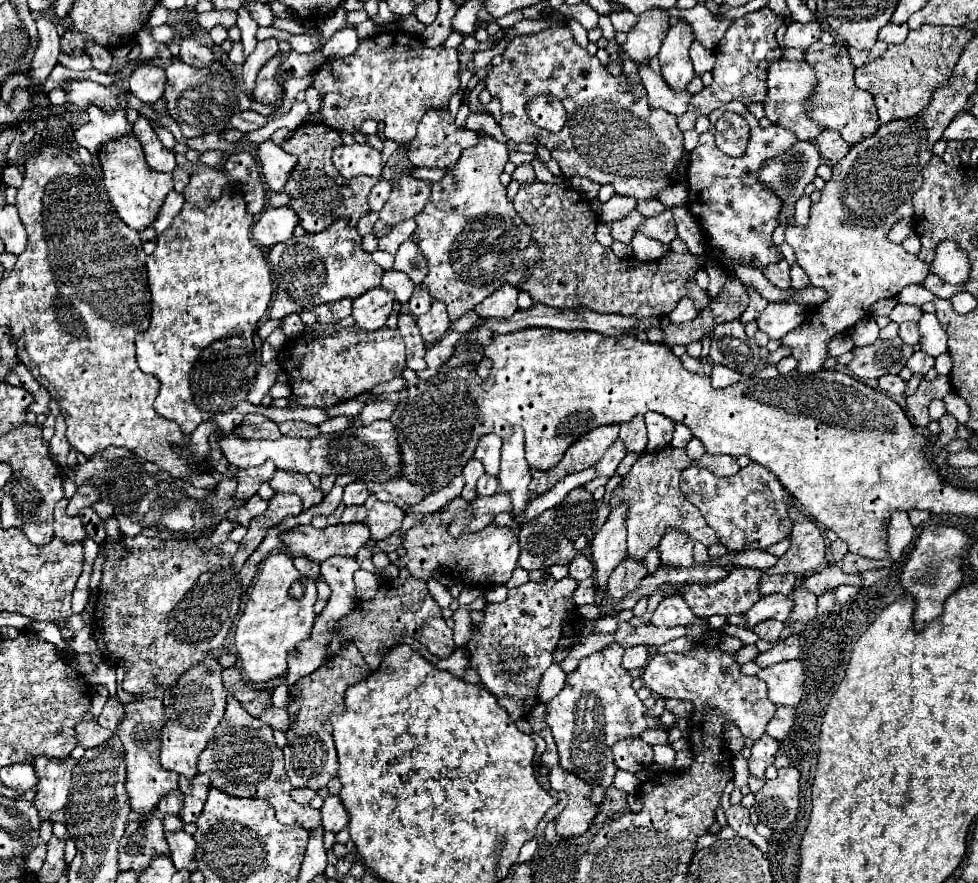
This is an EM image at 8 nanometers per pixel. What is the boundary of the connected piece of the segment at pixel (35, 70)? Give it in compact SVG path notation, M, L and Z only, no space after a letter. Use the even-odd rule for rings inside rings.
M36 14L36 26L38 26L38 34L40 34L40 46L34 54L28 76L34 82L44 84L44 80L52 72L52 68L58 64L60 36L58 36L58 30L54 26L54 20L46 14Z

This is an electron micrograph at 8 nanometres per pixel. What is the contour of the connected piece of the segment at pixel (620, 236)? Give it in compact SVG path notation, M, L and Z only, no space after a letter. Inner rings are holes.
M634 208L634 210L632 210L630 214L626 214L624 218L610 222L612 238L614 238L614 240L620 240L620 242L630 244L630 240L632 240L632 236L634 236L634 232L636 232L636 226L638 226L638 222L640 222L640 218L644 218L644 216Z

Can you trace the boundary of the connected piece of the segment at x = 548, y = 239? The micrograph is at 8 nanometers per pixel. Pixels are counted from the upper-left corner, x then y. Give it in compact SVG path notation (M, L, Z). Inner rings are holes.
M532 182L532 184L520 184L518 194L514 198L514 208L518 214L532 224L532 232L536 242L540 242L544 250L544 258L536 264L536 270L532 270L532 278L520 286L522 290L530 292L534 304L546 304L554 308L588 308L594 312L612 312L622 316L634 316L638 320L650 318L650 316L664 316L670 314L678 300L686 296L684 290L684 278L688 274L694 276L698 270L696 256L694 254L672 254L672 258L662 258L656 262L640 262L636 258L618 258L610 248L604 248L594 238L596 218L592 218L592 212L588 210L588 200L578 194L576 190L568 190L556 184L544 184L544 182Z

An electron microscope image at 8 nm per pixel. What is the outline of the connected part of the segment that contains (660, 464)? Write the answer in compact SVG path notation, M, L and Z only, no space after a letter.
M668 446L656 454L644 454L638 462L630 468L630 472L622 478L622 484L612 490L612 498L608 502L610 508L626 502L626 528L628 528L628 556L644 558L650 548L658 546L664 530L668 526L678 526L680 530L688 532L694 540L702 542L704 546L712 546L718 542L716 532L704 522L700 510L686 500L680 492L680 474L684 468L692 466L694 462L686 456L684 448Z

